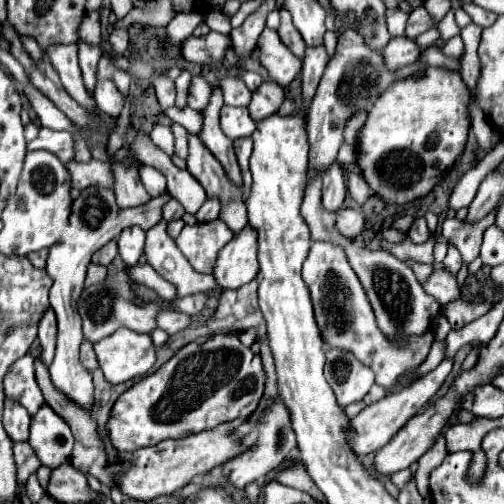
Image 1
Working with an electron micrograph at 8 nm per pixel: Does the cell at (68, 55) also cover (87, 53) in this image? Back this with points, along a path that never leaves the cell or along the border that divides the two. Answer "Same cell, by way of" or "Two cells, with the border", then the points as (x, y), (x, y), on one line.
Two cells, with the border (76, 43), (78, 44), (78, 62), (80, 62), (80, 68), (81, 73), (83, 74), (84, 84), (88, 87), (88, 90), (91, 93), (93, 93)

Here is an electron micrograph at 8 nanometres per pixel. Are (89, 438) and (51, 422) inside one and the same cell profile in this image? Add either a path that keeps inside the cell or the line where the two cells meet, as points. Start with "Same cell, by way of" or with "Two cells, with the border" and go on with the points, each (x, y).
Two cells, with the border (45, 405), (50, 406), (70, 426), (70, 430), (75, 438), (71, 463)

